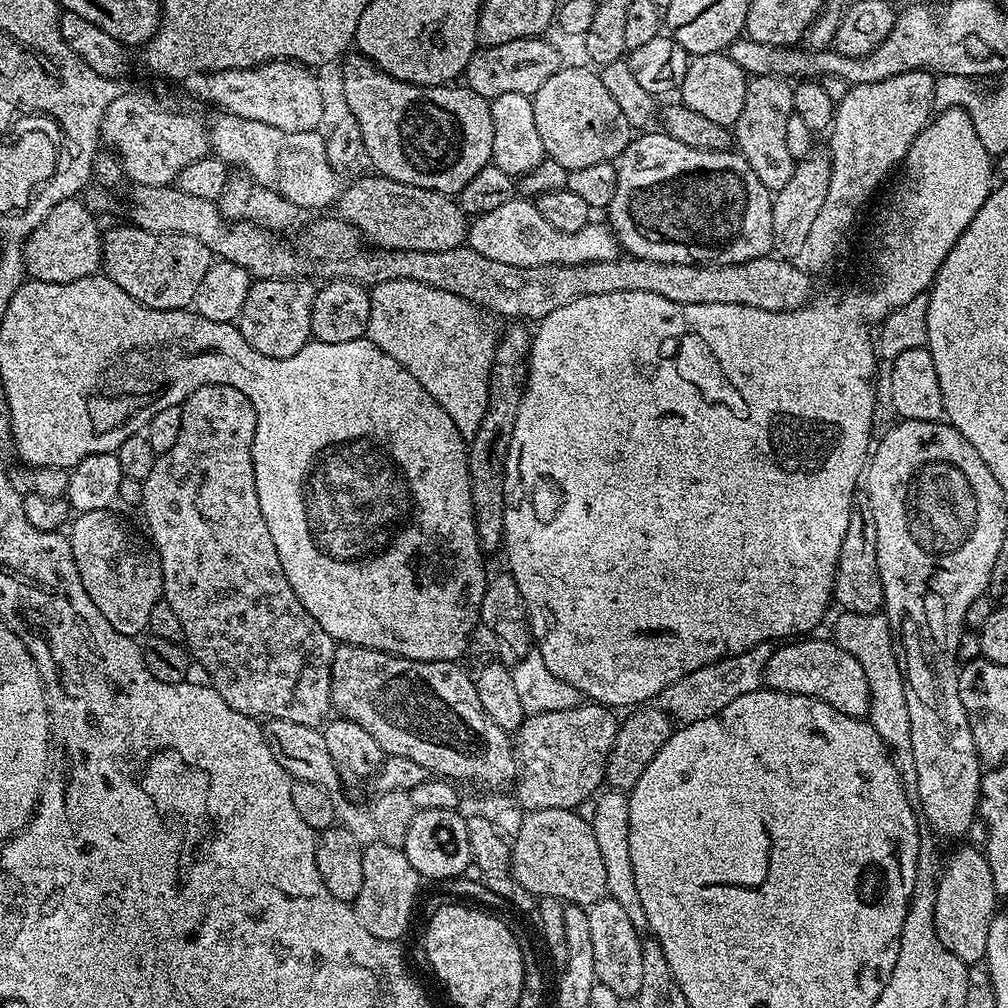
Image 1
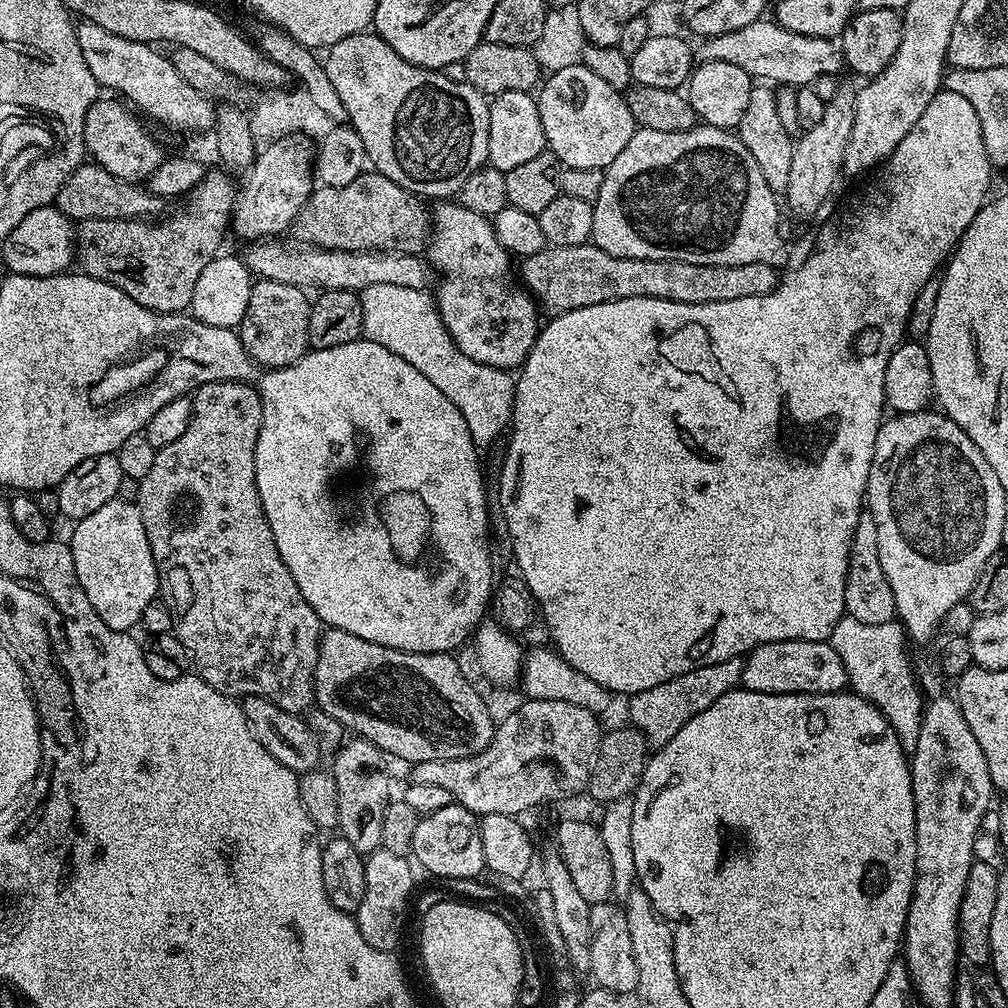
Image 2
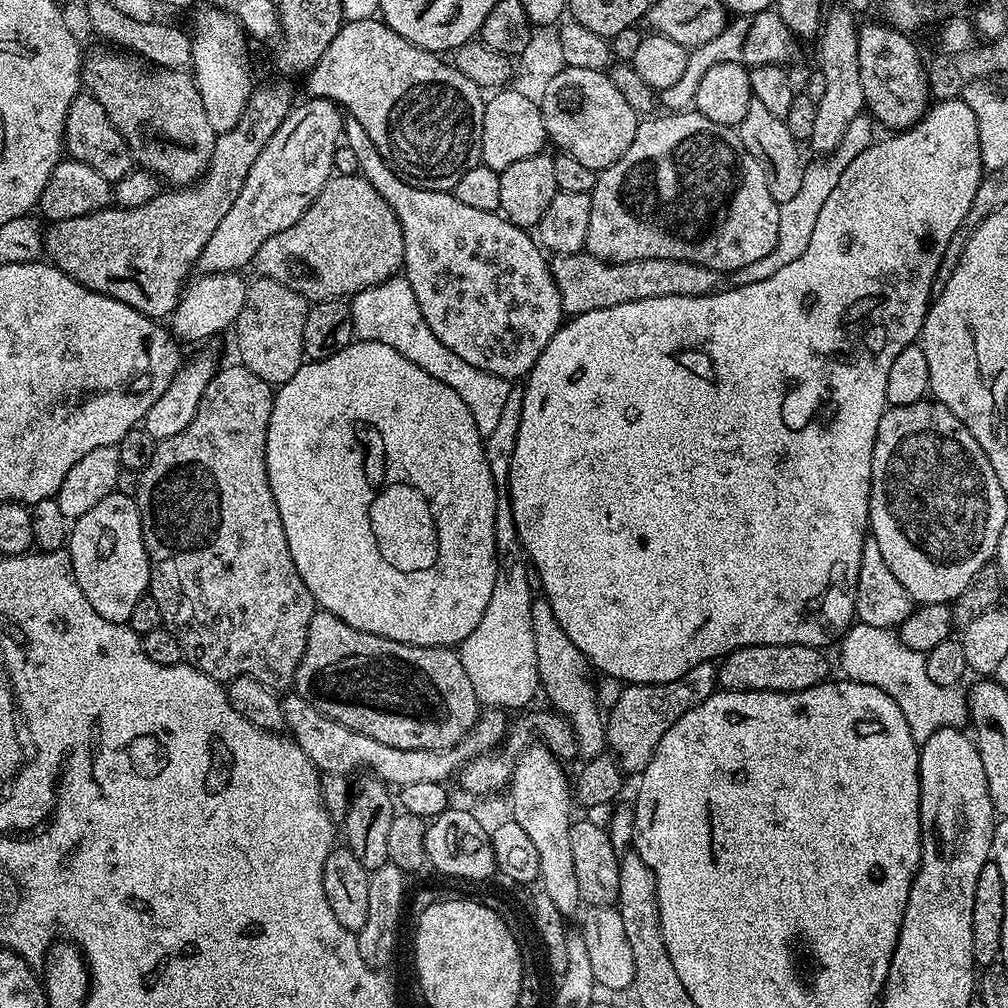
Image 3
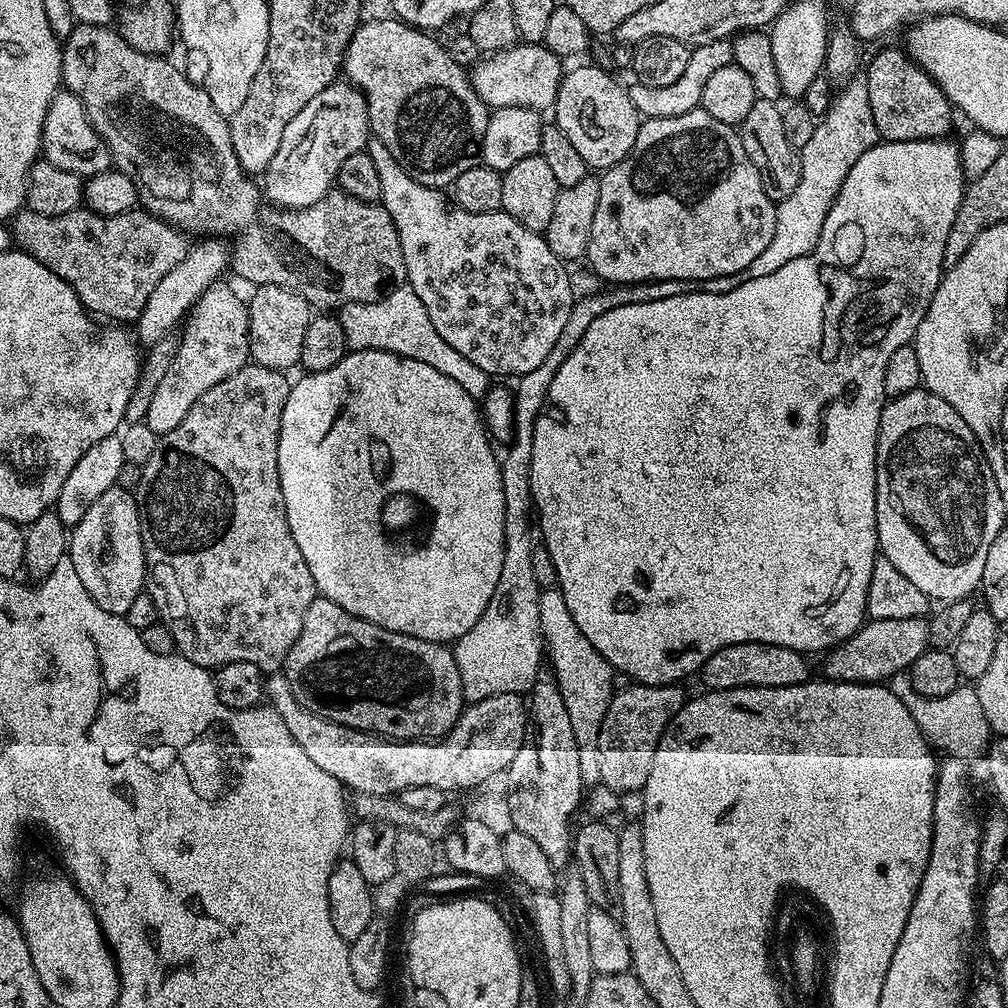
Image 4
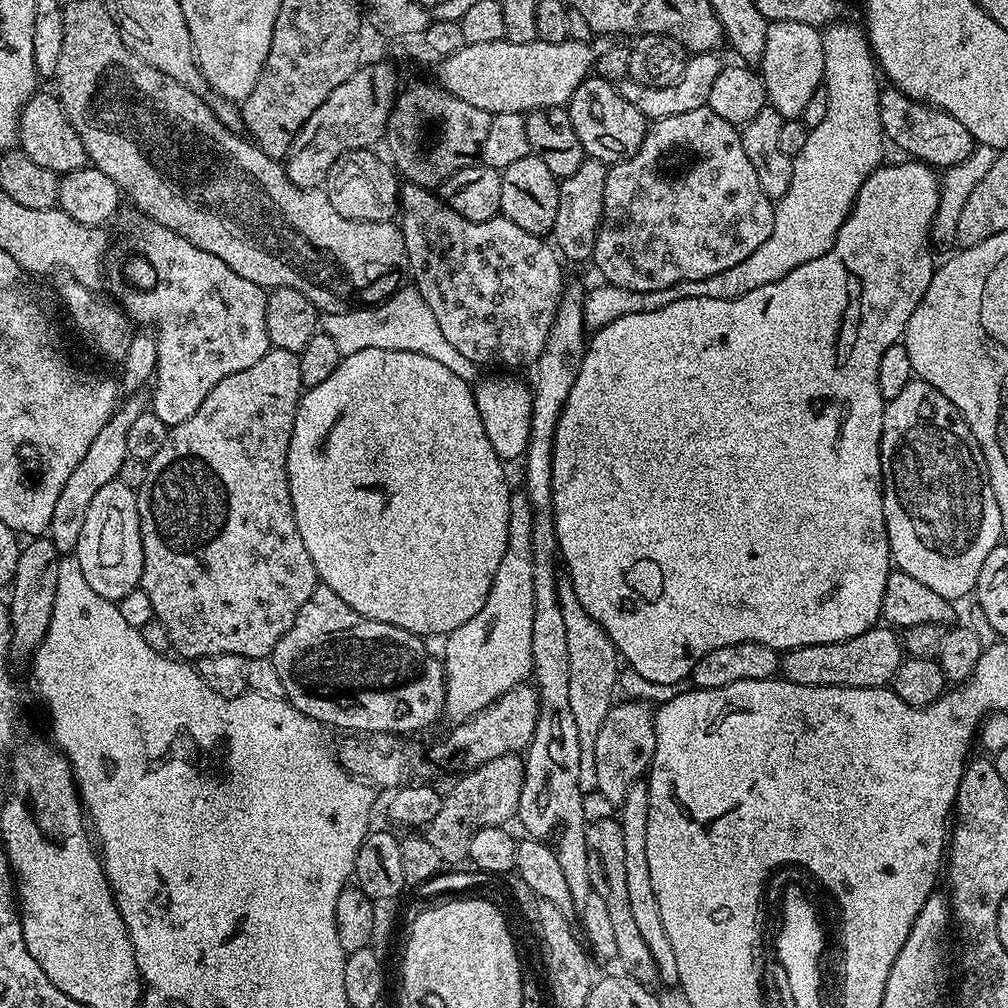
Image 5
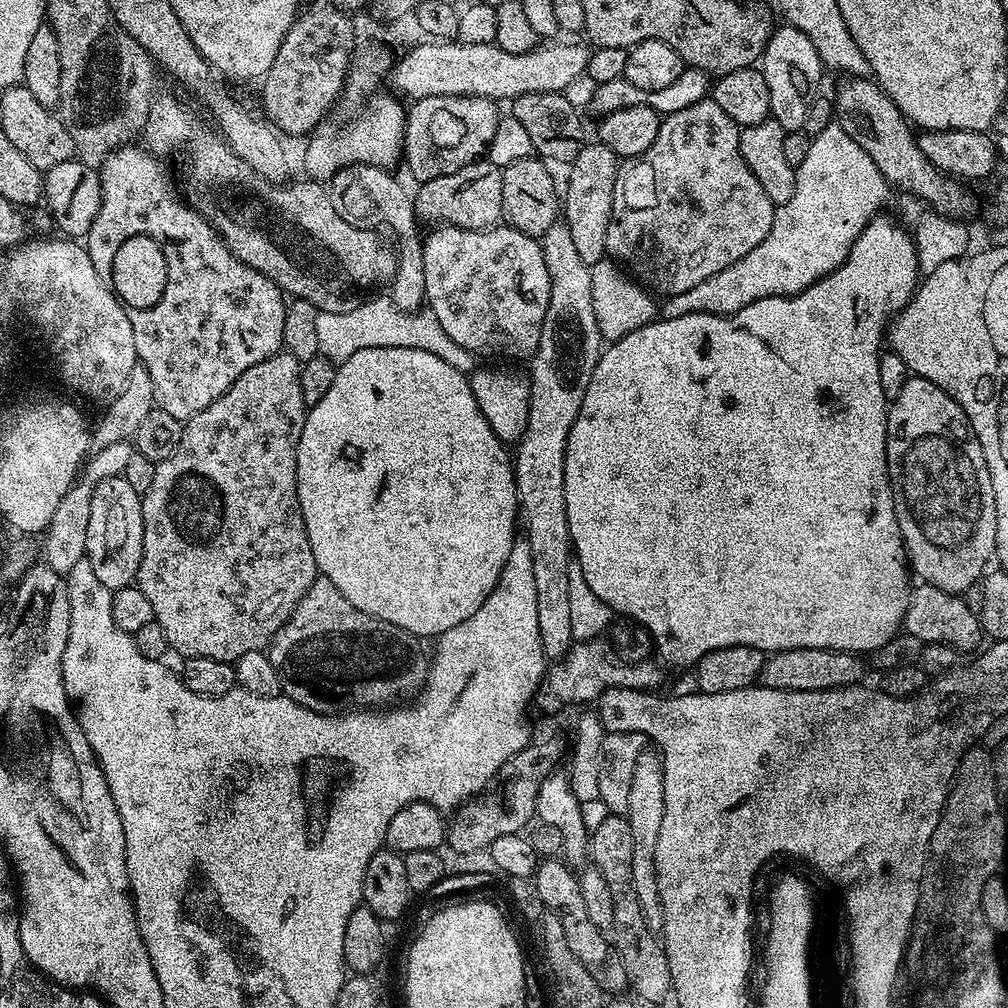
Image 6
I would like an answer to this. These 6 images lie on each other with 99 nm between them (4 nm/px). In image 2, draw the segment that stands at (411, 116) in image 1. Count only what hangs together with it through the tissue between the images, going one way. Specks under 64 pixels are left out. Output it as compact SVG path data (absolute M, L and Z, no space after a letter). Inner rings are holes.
M372 30L350 34L350 38L342 38L342 42L338 42L327 49L325 56L328 57L323 57L324 69L326 74L330 74L330 82L334 82L334 90L338 90L338 98L342 98L342 106L346 106L348 124L362 138L365 152L368 155L367 163L375 171L380 172L386 178L390 178L390 182L398 182L398 186L402 186L407 192L413 192L415 196L421 198L429 198L428 196L452 198L459 193L462 182L466 182L466 178L470 178L470 174L474 174L474 170L485 167L488 159L488 135L490 134L489 101L481 92L471 88L463 79L451 80L448 74L443 71L434 68L419 68L410 62L406 62L406 58L394 54L394 50L390 50L388 43Z

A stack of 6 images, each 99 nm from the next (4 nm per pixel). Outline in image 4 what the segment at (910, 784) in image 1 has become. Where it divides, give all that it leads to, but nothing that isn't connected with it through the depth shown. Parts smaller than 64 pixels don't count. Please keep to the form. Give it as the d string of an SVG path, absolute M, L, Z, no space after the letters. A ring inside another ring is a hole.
M905 673L892 677L888 687L910 711L911 717L918 724L925 739L937 749L938 747L945 748L947 755L967 764L978 759L979 756L981 759L987 753L994 733L986 722L986 714L982 706L978 703L975 687L964 684L951 691L950 694L943 695L942 698L930 698L917 691L912 684L911 677Z

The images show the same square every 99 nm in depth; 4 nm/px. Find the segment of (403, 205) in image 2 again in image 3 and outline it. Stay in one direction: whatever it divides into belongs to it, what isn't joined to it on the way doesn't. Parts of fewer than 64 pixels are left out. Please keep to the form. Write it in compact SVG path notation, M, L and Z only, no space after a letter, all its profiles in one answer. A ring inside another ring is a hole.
M333 175L331 180L314 198L314 202L302 214L294 226L286 226L286 230L278 230L262 246L258 246L258 254L254 268L260 276L268 276L271 280L282 282L282 286L290 286L299 296L309 302L318 300L338 300L351 298L357 292L370 286L378 286L382 282L393 279L404 267L404 239L402 226L386 198L370 186L365 176Z

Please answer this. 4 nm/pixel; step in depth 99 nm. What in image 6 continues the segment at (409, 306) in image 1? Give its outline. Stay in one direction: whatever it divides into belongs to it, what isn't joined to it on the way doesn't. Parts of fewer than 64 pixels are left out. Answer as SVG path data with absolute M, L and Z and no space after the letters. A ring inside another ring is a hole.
M388 298L383 300L368 300L365 304L345 307L342 312L317 311L318 318L318 346L320 355L339 366L350 354L358 354L358 350L371 348L409 348L410 350L426 350L442 358L442 362L450 362L454 370L468 374L477 367L477 357L471 352L462 350L442 325L438 318L426 307L419 311L407 312L392 304Z

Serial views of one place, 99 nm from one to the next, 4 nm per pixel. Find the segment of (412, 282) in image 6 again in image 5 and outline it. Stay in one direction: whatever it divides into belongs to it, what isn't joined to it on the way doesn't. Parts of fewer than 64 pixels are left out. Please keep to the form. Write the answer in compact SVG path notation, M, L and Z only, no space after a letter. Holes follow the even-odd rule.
M359 148L358 150L347 151L346 154L339 155L334 160L333 166L327 171L322 190L330 199L330 206L338 211L344 218L352 221L393 221L399 213L400 200L400 180L395 169L385 160L385 162L369 148Z

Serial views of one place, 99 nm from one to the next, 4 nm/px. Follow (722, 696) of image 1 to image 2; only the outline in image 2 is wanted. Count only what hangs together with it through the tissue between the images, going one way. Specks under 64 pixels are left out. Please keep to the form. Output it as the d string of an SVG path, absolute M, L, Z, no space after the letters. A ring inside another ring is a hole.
M741 657L726 658L722 662L704 664L700 668L690 670L678 678L670 678L670 682L662 682L662 686L650 686L650 690L636 692L627 701L628 716L631 727L644 735L649 749L655 750L666 746L694 714L702 714L706 706L714 706L722 694L733 691L740 684L744 661Z

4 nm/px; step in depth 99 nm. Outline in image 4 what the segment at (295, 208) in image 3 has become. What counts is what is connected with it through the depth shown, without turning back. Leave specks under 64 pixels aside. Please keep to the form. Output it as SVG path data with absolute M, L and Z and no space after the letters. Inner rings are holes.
M347 82L326 86L322 94L310 98L310 102L306 102L306 106L302 106L302 110L298 110L298 114L290 118L290 126L286 126L286 131L282 133L282 143L262 173L262 192L267 203L277 208L314 206L318 198L333 191L342 162L352 154L365 151L369 139L368 104L364 100L363 92ZM200 238L189 247L186 258L154 286L154 294L150 294L150 302L142 310L142 314L134 321L134 336L141 345L147 346L158 342L161 338L166 338L173 333L172 328L185 319L191 311L196 299L201 296L212 284L221 279L220 276L230 268L230 248L227 243L220 238Z

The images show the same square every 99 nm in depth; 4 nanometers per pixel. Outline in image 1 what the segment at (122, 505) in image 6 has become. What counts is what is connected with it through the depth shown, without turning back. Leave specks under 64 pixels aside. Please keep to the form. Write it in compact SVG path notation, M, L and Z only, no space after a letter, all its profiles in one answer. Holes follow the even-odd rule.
M107 508L81 512L71 521L66 535L90 602L102 610L102 618L114 630L136 638L148 627L150 609L163 597L164 575L156 549L145 541L144 545L114 513Z

